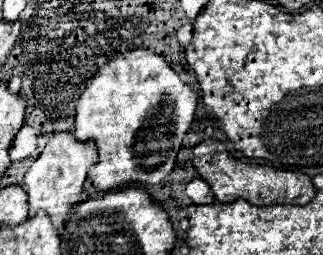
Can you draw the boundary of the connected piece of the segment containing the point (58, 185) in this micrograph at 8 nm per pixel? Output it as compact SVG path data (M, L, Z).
M72 132L54 134L24 176L24 190L28 194L30 216L34 216L38 210L46 210L50 218L66 220L70 212L78 206L86 174L90 166L94 166L96 162L98 162L98 150L94 148L92 140L82 142Z

